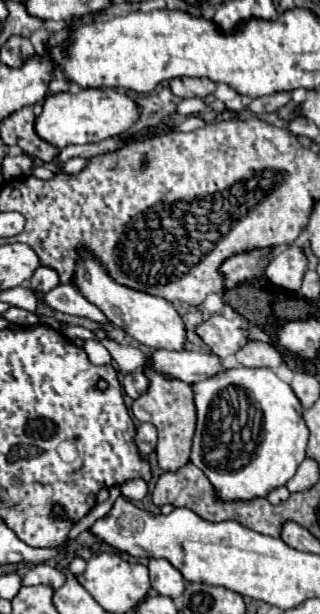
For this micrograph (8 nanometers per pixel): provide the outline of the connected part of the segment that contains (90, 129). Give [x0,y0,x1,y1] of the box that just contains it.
[36,89,140,145]

